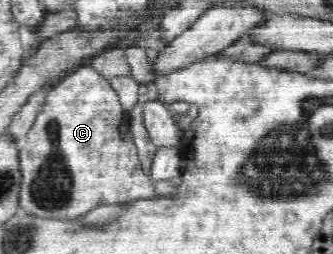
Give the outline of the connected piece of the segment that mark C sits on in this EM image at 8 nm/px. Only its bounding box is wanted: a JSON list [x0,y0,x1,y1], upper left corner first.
[19,62,156,219]

